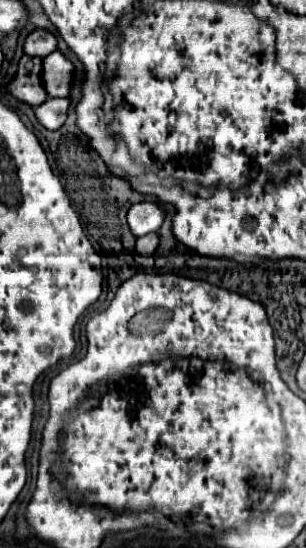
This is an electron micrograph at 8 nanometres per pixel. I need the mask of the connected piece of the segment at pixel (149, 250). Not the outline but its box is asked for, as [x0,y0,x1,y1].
[135,233,157,255]

